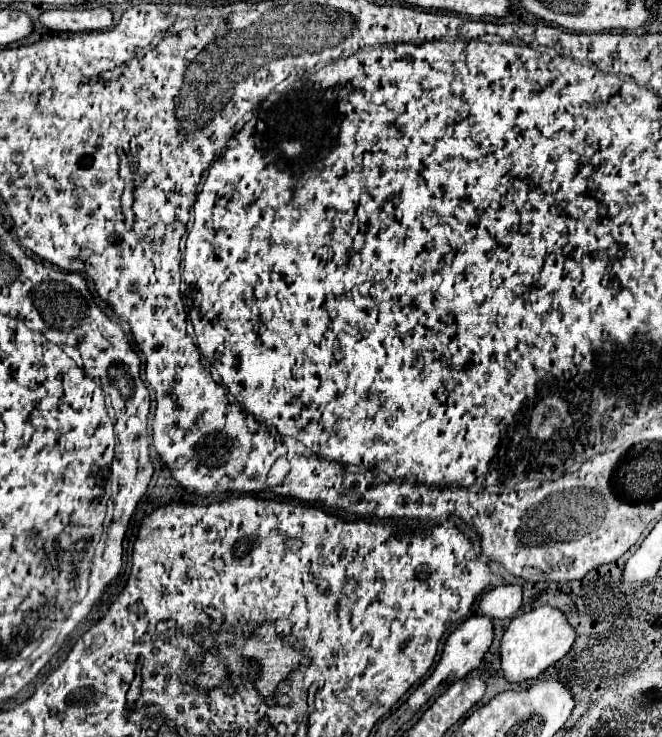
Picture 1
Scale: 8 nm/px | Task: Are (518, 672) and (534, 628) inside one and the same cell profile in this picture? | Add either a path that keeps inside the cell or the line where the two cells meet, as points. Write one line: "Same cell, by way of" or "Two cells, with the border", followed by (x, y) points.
Same cell, by way of (527, 650)

